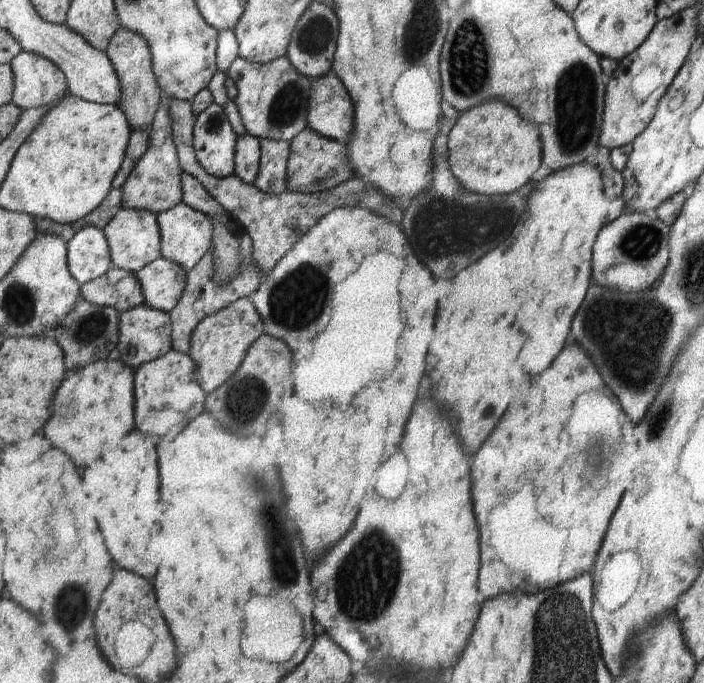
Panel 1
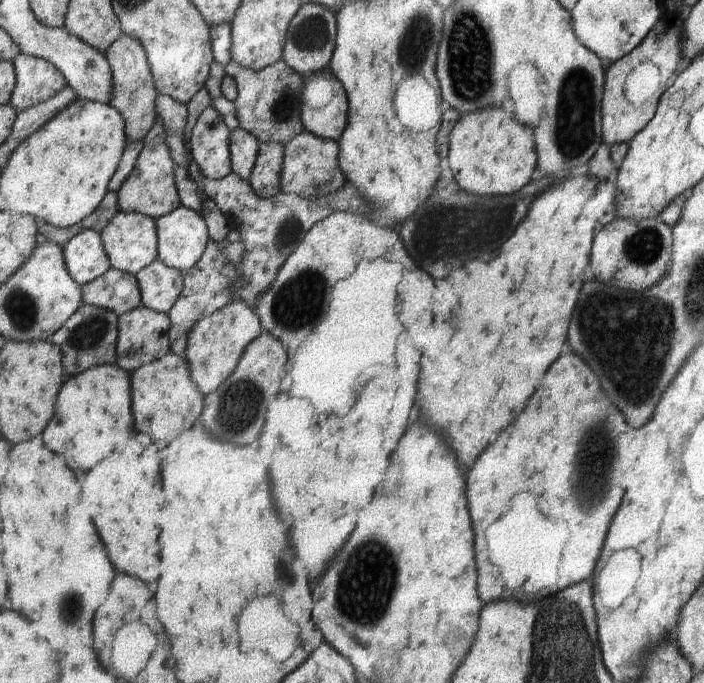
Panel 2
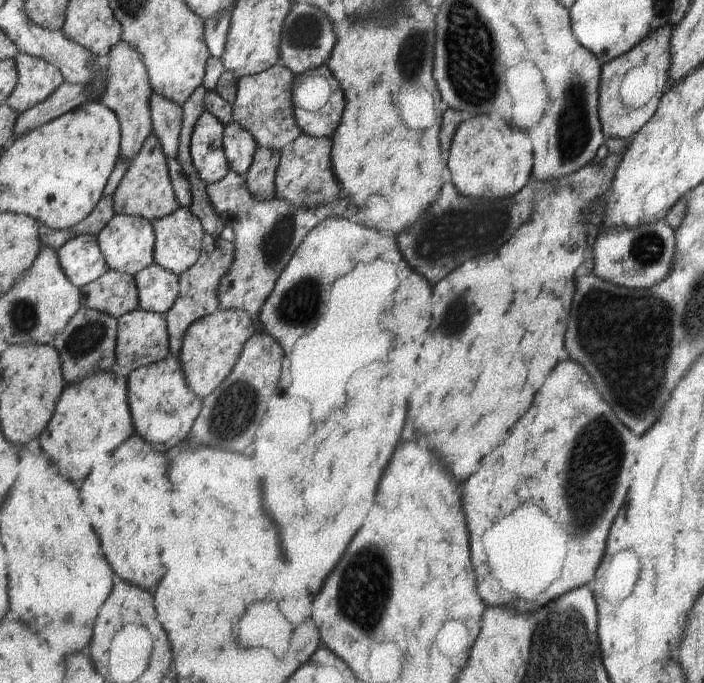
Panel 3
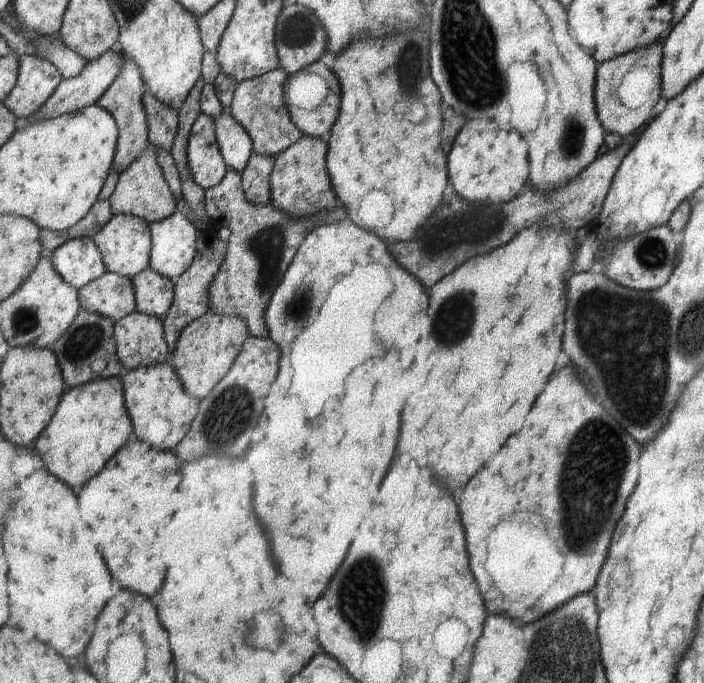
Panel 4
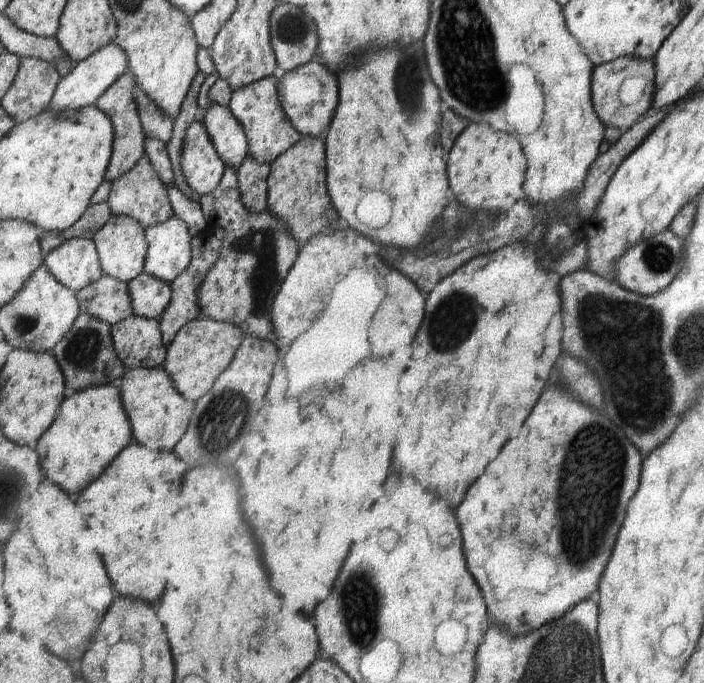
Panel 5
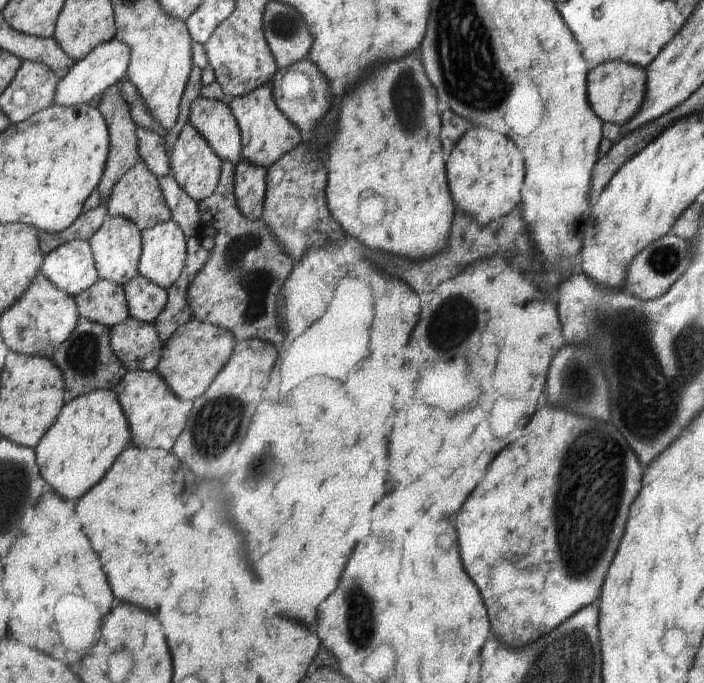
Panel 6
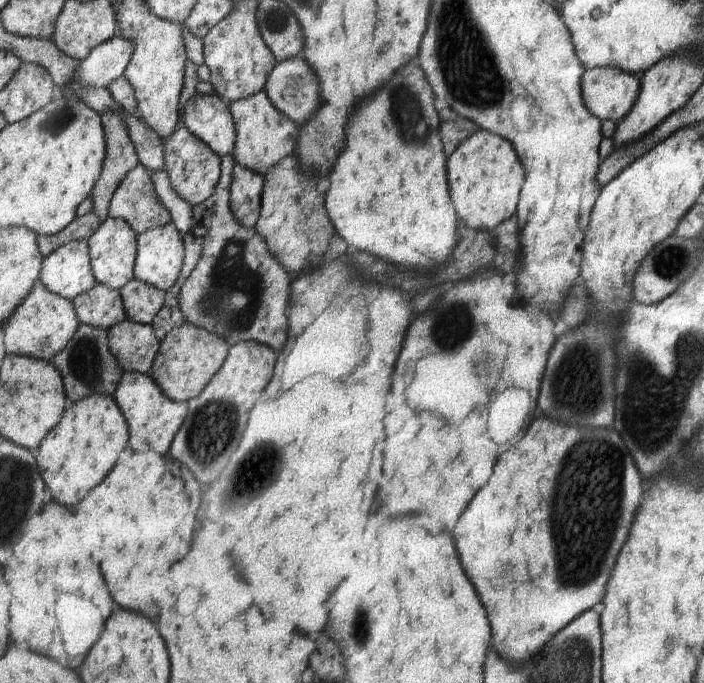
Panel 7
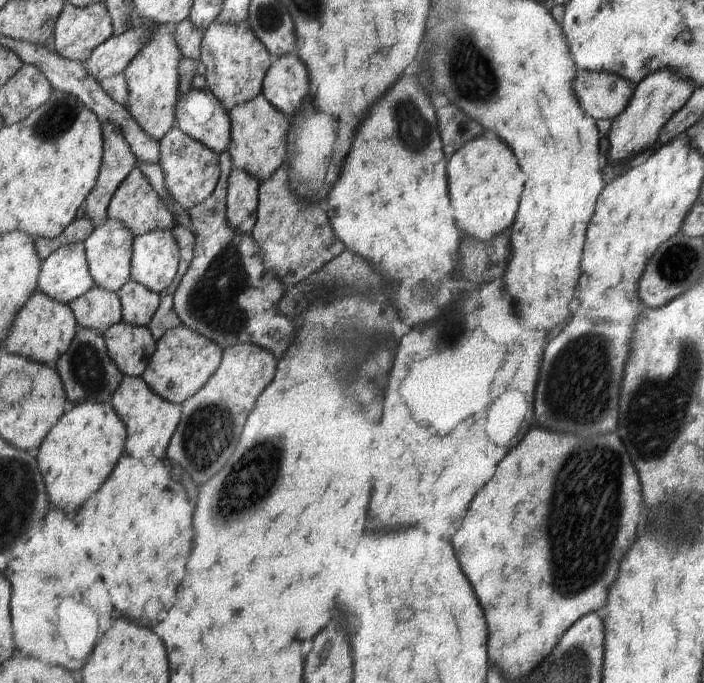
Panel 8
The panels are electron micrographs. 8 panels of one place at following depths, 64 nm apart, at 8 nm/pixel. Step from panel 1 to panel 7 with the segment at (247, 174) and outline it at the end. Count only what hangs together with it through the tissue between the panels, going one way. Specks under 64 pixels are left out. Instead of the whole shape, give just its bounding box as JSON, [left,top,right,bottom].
[182,94,237,157]

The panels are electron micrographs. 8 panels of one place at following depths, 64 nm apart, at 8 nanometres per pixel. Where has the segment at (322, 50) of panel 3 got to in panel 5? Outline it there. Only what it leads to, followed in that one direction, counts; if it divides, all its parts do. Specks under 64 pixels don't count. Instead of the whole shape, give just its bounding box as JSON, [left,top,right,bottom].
[271,3,319,72]

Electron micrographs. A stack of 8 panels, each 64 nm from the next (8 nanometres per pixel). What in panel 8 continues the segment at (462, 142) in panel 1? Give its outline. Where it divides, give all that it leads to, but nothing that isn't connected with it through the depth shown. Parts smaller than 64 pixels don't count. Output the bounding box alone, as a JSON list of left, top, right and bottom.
[448,138,527,240]

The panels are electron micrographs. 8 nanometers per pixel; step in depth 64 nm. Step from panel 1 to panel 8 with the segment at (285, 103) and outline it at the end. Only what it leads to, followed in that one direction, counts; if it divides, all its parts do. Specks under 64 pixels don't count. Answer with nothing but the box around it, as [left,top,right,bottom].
[227,94,291,182]

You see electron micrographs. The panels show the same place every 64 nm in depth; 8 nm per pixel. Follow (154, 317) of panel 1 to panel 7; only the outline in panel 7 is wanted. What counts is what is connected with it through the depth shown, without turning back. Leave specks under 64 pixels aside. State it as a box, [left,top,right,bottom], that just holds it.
[108,318,162,374]

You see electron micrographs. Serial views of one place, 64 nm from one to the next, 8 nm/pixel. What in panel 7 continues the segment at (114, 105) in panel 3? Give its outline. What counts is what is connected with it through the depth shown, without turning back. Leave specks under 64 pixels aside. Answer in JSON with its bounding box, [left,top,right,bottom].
[91,112,141,222]

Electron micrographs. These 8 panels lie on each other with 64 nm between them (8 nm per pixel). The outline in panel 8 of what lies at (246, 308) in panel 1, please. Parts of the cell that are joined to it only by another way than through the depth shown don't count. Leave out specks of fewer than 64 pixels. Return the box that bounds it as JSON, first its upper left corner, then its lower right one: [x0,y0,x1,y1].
[143,324,224,404]

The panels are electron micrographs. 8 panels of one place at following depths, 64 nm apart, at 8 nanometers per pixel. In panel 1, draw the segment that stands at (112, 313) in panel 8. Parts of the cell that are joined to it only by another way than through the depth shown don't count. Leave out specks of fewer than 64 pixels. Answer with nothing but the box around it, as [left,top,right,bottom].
[82,266,146,313]

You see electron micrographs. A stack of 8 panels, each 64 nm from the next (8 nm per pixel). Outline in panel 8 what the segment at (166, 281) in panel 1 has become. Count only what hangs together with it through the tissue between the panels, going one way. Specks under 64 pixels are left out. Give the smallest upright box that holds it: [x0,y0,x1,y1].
[118,280,162,327]

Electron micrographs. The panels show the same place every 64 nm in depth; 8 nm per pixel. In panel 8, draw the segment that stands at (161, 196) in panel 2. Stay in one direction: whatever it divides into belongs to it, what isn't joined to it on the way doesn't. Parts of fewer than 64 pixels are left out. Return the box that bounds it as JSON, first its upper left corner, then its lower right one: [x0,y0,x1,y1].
[108,167,177,237]

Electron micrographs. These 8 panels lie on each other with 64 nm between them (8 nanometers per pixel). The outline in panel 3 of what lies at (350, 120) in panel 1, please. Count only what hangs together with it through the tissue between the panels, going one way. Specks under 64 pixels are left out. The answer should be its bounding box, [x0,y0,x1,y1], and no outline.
[295,64,347,138]

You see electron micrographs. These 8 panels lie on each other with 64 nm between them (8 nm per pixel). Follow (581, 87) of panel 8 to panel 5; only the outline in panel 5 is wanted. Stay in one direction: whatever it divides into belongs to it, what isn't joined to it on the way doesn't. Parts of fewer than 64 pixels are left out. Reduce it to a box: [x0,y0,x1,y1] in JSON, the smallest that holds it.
[591,56,653,130]

